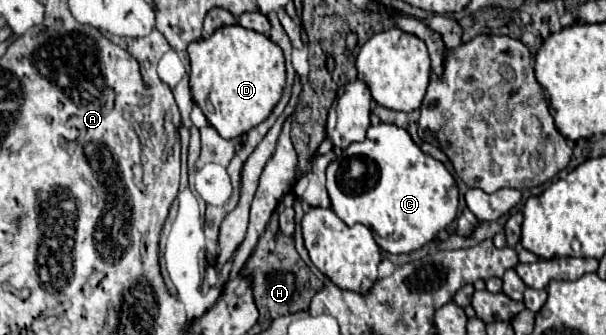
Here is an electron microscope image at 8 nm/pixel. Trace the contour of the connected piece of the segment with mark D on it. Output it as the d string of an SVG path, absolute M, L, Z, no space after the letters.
M240 25L222 27L208 39L188 47L190 55L190 93L200 105L208 123L224 139L236 139L260 125L280 101L286 85L282 49L266 35Z

